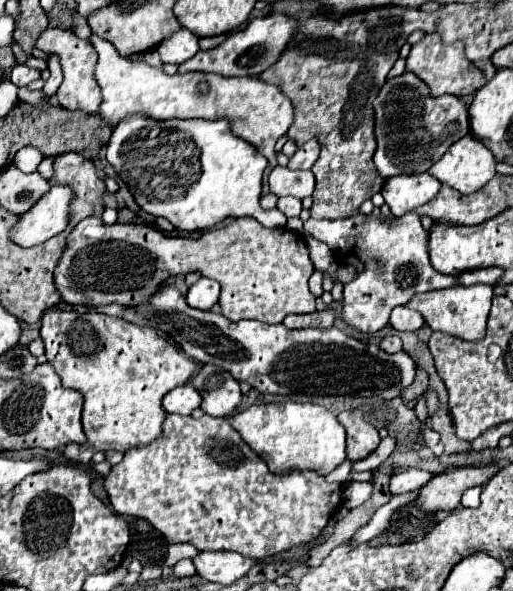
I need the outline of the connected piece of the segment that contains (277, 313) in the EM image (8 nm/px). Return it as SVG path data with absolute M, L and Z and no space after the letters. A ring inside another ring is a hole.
M91 216L91 218L85 218L83 222L79 222L75 226L75 230L69 234L67 238L67 248L55 268L55 286L61 294L61 298L67 302L67 304L83 304L83 306L105 306L105 304L121 304L121 306L137 306L141 302L145 302L151 294L155 294L155 290L169 278L169 276L179 276L179 274L189 274L189 272L195 272L199 270L203 276L211 278L211 280L217 280L221 284L221 314L227 316L229 320L237 322L237 320L243 320L243 318L249 318L249 320L259 320L259 322L265 322L265 324L279 324L283 322L285 316L289 314L309 314L309 312L315 312L315 296L311 294L307 282L309 282L309 276L313 274L313 262L309 260L309 250L305 246L305 238L301 234L295 234L291 232L289 228L265 228L261 226L255 218L233 218L229 222L225 222L223 228L217 228L209 234L203 234L201 238L197 240L191 240L191 238L173 238L173 236L163 236L157 228L153 226L137 226L137 224L113 224L113 226L107 226L103 224L103 220L99 216Z

